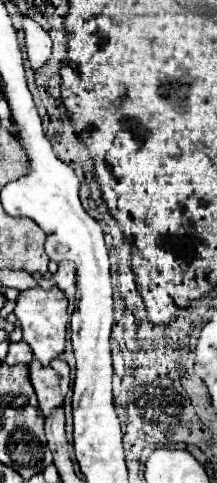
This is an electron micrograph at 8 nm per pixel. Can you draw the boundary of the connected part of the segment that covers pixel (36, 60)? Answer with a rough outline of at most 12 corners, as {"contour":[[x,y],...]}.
{"contour":[[23,17],[25,53],[37,69],[51,55],[51,39]]}

